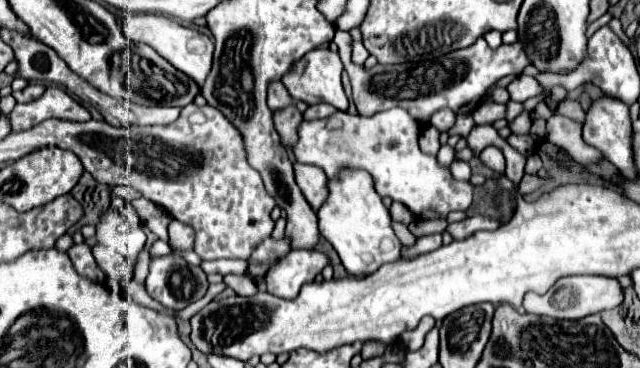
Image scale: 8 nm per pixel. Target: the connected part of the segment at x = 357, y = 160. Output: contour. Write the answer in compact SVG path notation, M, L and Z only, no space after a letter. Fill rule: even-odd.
M401 107L379 111L373 117L335 111L327 119L303 121L293 153L299 163L321 167L329 179L335 179L343 167L371 173L381 197L391 197L407 205L415 217L425 221L445 219L451 211L469 209L473 203L473 185L469 181L455 181L451 169L441 165L437 155L421 151L419 129L419 121Z

